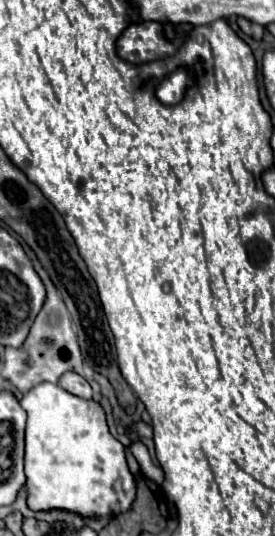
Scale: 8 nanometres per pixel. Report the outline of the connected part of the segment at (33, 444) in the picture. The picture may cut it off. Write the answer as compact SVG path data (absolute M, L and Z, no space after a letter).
M42 382L32 388L20 400L22 408L28 414L26 420L26 490L28 506L32 510L50 510L62 508L78 512L82 516L106 516L126 512L136 496L136 484L128 470L124 446L110 434L106 424L106 414L102 406L94 400L84 400L72 396L64 388L52 382Z

